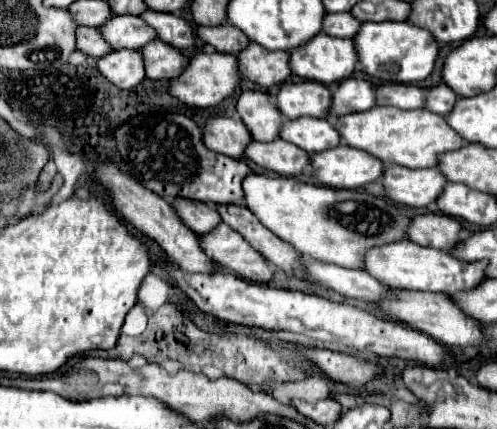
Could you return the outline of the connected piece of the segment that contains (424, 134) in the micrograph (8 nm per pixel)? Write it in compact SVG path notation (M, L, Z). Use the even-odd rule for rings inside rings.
M372 106L366 112L346 114L336 120L334 128L340 130L348 146L364 150L384 164L400 164L406 168L432 168L436 166L436 156L442 152L456 150L464 146L464 140L444 122L442 116L432 114L424 108L420 110L400 110L392 106Z

